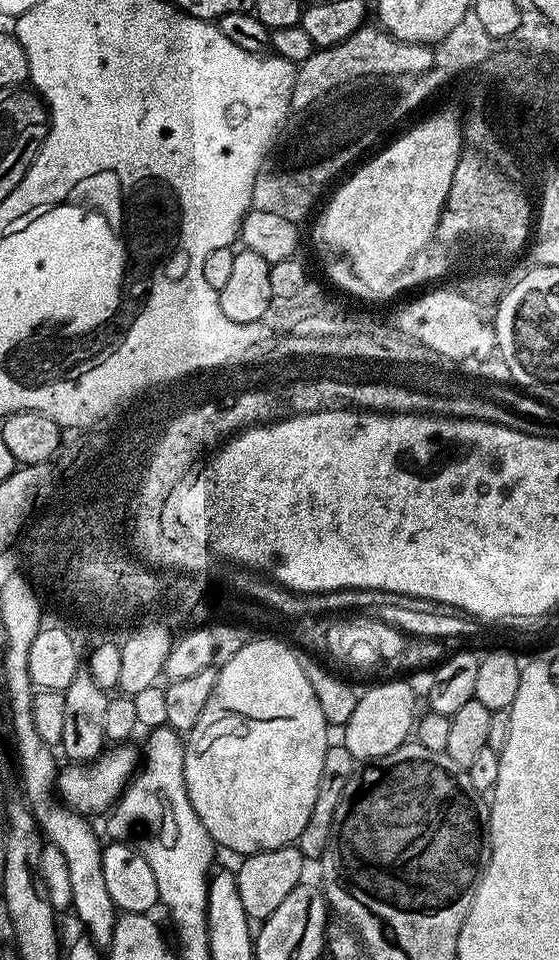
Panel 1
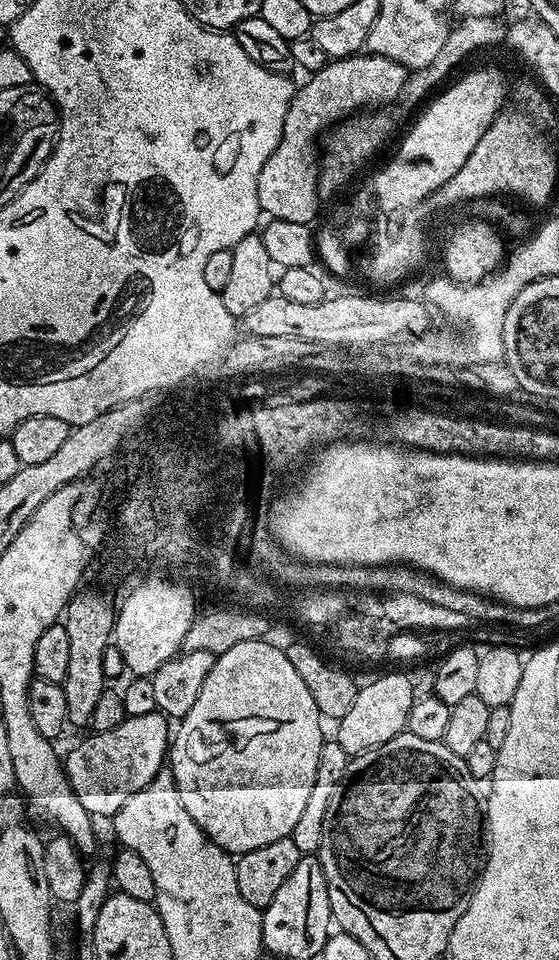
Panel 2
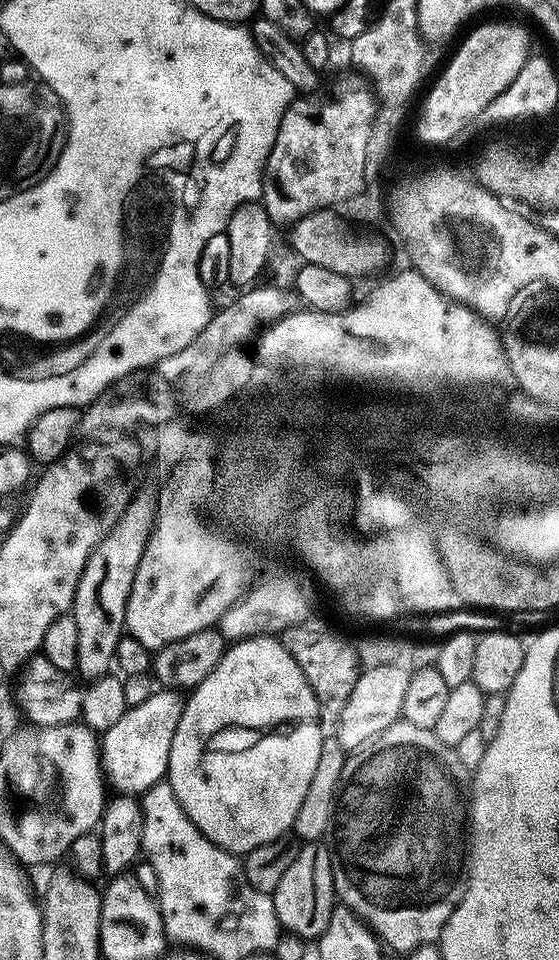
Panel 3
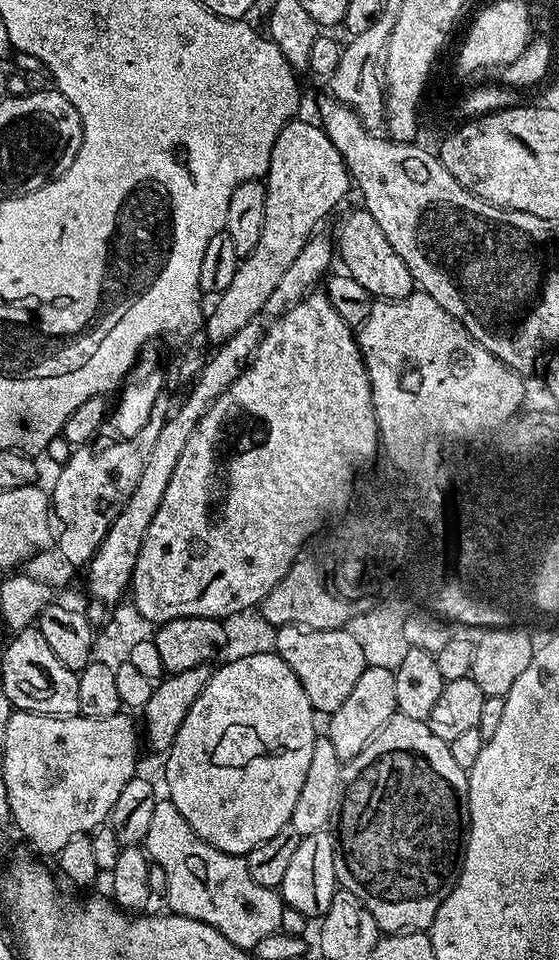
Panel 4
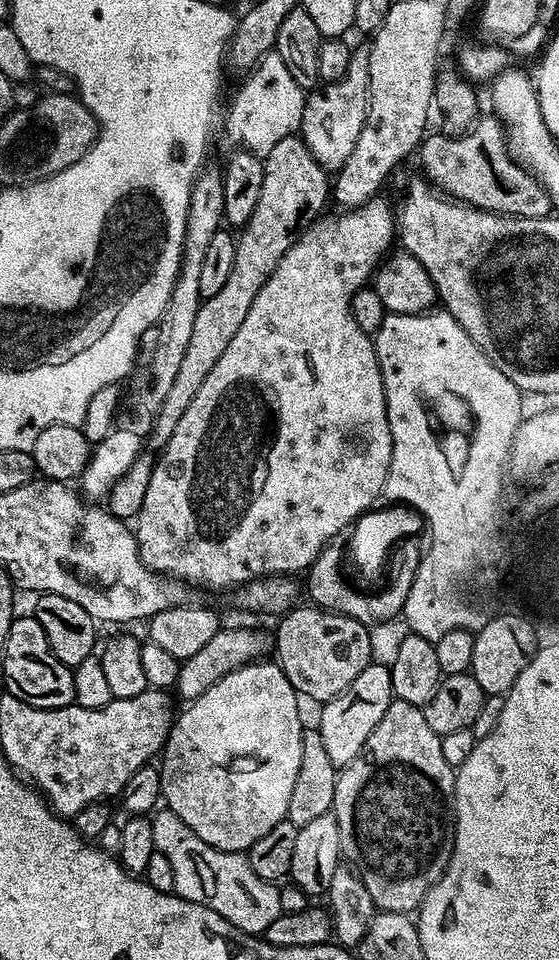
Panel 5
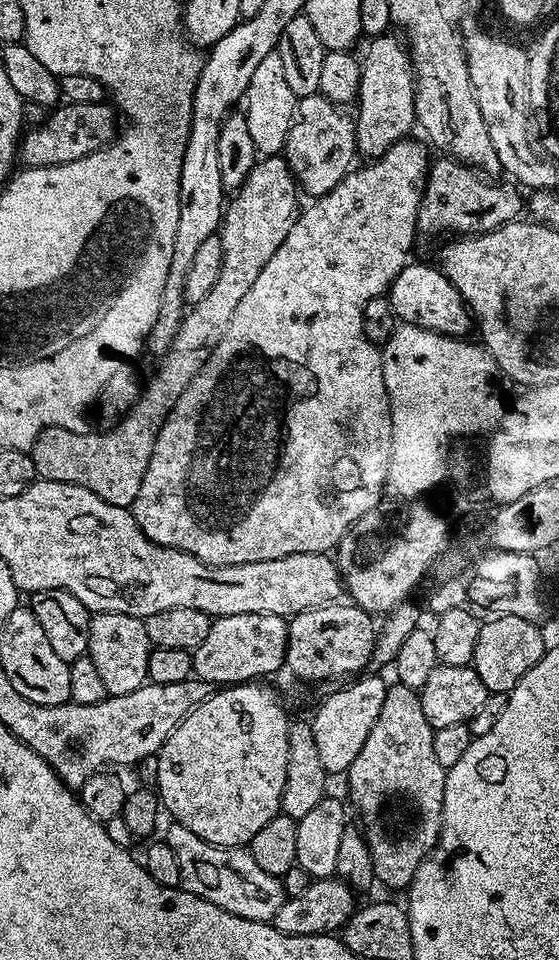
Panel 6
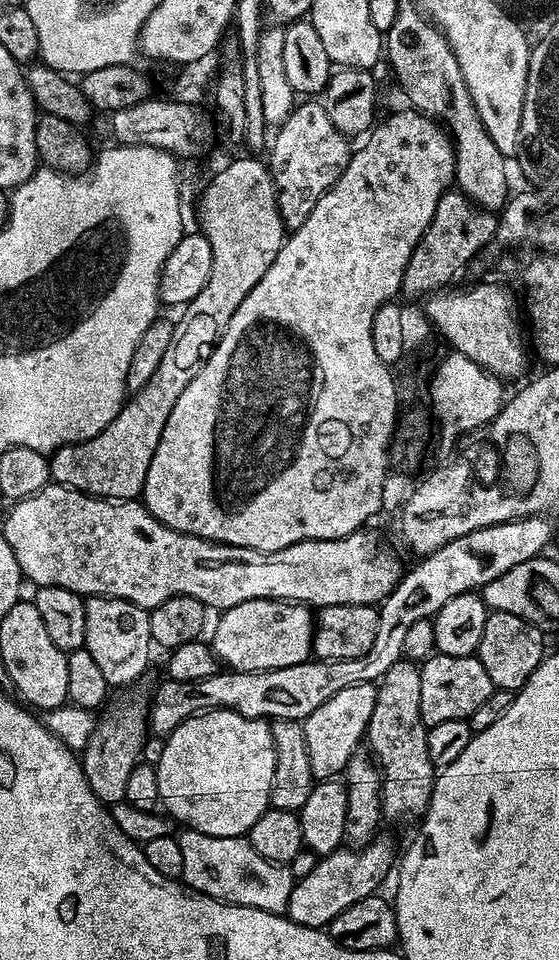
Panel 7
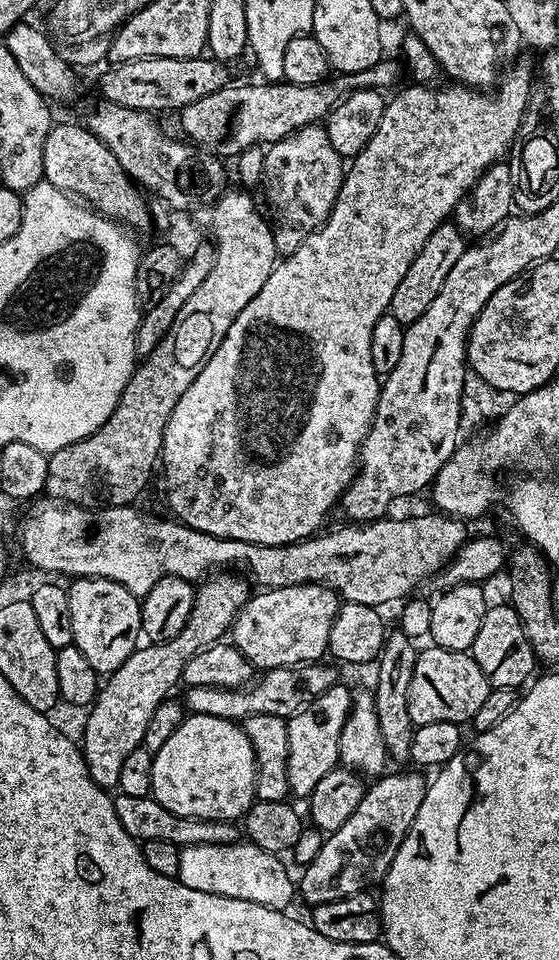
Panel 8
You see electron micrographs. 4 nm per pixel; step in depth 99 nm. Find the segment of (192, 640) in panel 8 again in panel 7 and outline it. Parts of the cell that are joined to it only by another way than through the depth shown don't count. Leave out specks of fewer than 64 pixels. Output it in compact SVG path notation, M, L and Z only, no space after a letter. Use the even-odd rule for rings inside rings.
M136 696L133 700L124 700L116 704L104 717L96 720L94 730L88 739L88 745L82 750L82 763L86 782L90 782L90 790L106 806L125 803L126 781L130 778L130 770L141 763L144 741L150 736L150 716L146 711L146 700Z

